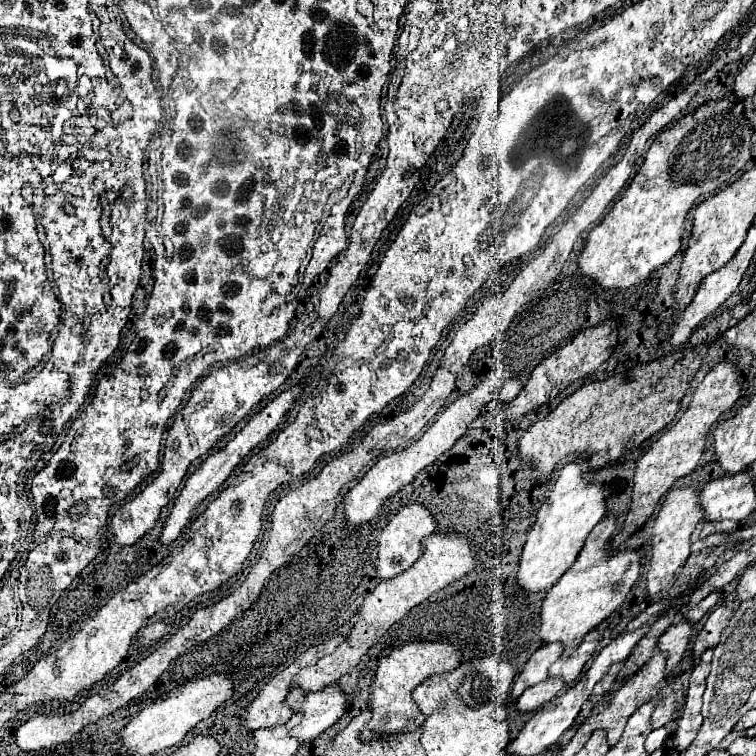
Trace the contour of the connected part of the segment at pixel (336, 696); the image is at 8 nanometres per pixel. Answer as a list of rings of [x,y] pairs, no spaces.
[[[336,685],[324,687],[316,693],[304,693],[300,689],[292,689],[284,701],[294,713],[302,713],[300,725],[296,725],[288,735],[296,737],[302,745],[310,745],[320,733],[324,733],[330,725],[334,725],[344,709],[346,697],[340,693]]]

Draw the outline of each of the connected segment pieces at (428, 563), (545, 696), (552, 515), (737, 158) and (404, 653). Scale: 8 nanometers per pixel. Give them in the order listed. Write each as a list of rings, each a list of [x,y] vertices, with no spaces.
[[[430,535],[422,541],[424,553],[422,557],[406,571],[396,575],[390,581],[382,581],[376,587],[376,595],[366,595],[362,605],[356,611],[354,629],[350,633],[338,633],[338,637],[344,637],[344,641],[350,639],[350,667],[354,667],[362,655],[414,605],[426,601],[436,591],[444,589],[448,583],[460,579],[476,565],[476,555],[472,553],[472,543],[464,539],[462,535]]]
[[[550,677],[538,685],[528,687],[520,699],[516,701],[516,707],[520,713],[532,713],[538,711],[544,703],[548,703],[552,697],[556,697],[562,689],[566,687],[566,683],[560,677]]]
[[[566,463],[560,469],[560,477],[550,491],[550,497],[540,507],[534,527],[528,533],[528,541],[518,563],[516,587],[524,595],[548,591],[564,575],[564,571],[572,567],[588,533],[602,521],[604,515],[606,503],[602,487],[588,483],[582,477],[582,469],[578,463]]]
[[[730,99],[704,103],[694,113],[688,113],[676,121],[670,129],[658,133],[642,167],[626,187],[620,201],[616,201],[608,215],[590,231],[586,245],[578,255],[580,275],[594,281],[602,289],[628,289],[642,283],[652,271],[666,265],[680,249],[686,213],[698,201],[698,197],[712,195],[714,191],[726,187],[732,175],[744,171],[744,165],[750,161],[750,135],[750,123],[742,117],[742,103]]]
[[[406,645],[406,649],[392,649],[388,657],[378,661],[376,667],[376,675],[372,679],[372,683],[368,685],[368,709],[372,713],[370,721],[364,725],[362,733],[360,733],[360,741],[362,743],[372,743],[376,739],[386,739],[392,735],[400,735],[400,733],[408,733],[420,727],[420,711],[412,701],[412,691],[428,677],[432,675],[442,675],[448,673],[452,669],[458,667],[458,653],[454,653],[454,649],[446,649],[446,645]]]

